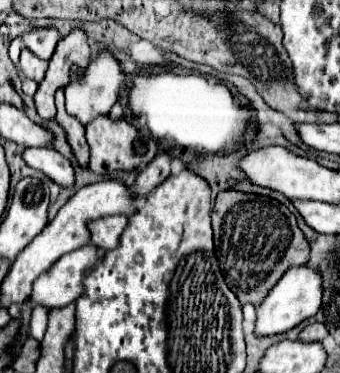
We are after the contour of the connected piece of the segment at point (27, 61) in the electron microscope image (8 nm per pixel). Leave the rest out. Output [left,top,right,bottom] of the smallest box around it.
[20,49,48,83]

